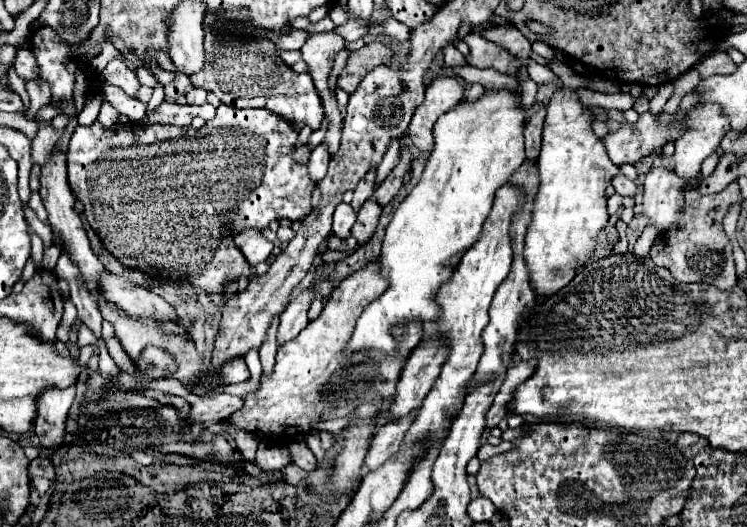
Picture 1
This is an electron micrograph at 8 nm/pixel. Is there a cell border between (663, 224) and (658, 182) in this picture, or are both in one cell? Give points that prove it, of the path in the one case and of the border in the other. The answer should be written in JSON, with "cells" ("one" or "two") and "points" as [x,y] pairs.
{"cells":"one","points":[[668,204]]}

